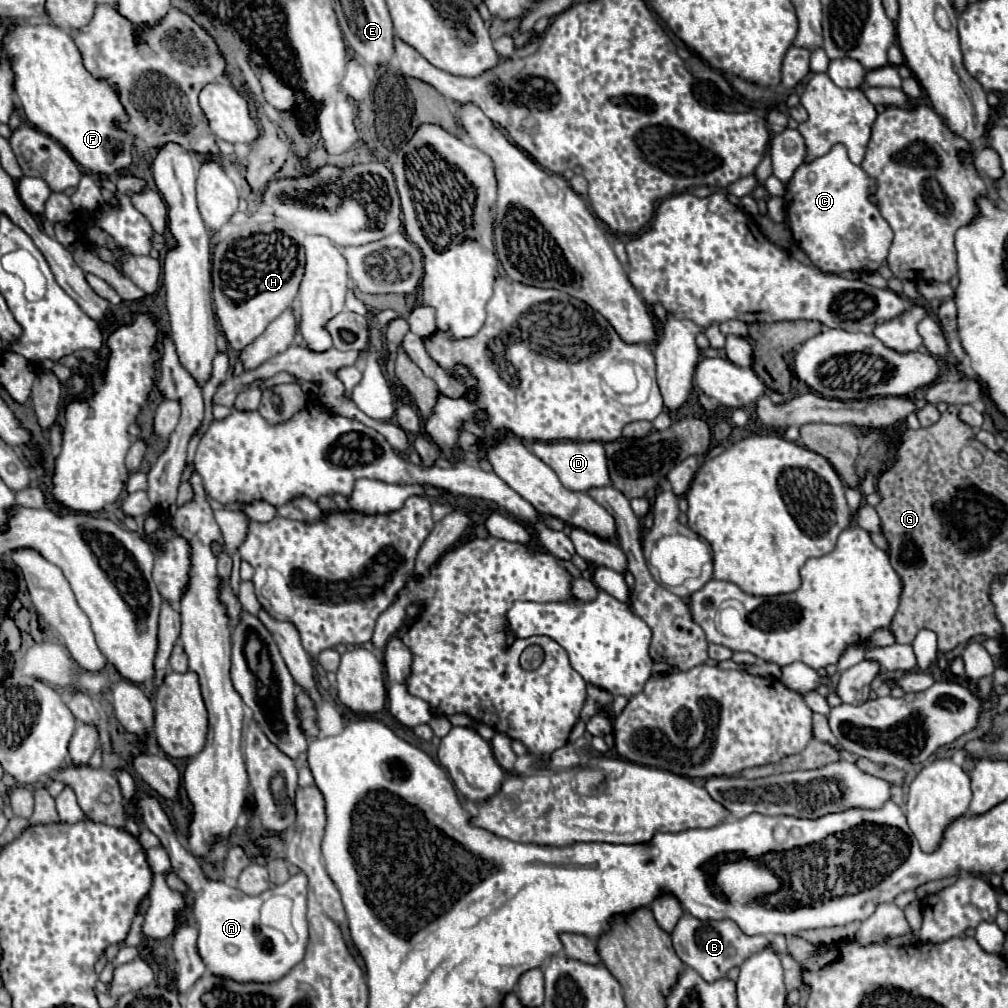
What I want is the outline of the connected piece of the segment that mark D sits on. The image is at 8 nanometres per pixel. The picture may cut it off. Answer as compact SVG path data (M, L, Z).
M557 440L557 442L533 442L531 450L537 458L541 458L553 472L559 476L565 488L585 492L595 486L609 486L609 472L607 472L607 458L601 442L571 442L571 440Z

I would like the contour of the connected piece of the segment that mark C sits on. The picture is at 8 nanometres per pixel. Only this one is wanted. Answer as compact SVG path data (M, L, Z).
M837 144L811 164L801 164L785 190L787 220L799 248L823 272L875 272L887 258L893 230L869 202L873 180L851 164L845 146Z

